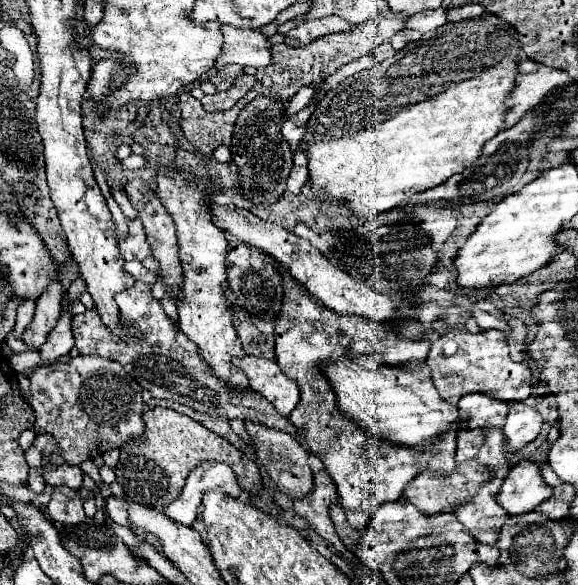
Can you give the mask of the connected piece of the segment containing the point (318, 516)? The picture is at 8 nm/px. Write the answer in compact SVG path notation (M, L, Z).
M319 469L315 473L315 491L309 493L305 499L299 499L299 501L293 501L295 505L295 511L299 517L303 517L307 521L307 525L317 533L321 535L323 539L327 539L339 555L347 557L351 563L359 565L357 557L345 549L345 545L339 541L335 529L333 529L333 523L331 523L331 517L329 517L329 507L333 503L337 503L339 497L337 497L337 491L335 491L335 485L331 483L331 477Z

